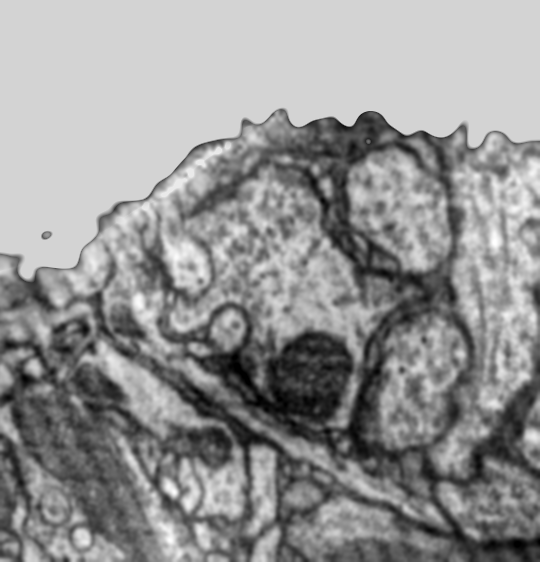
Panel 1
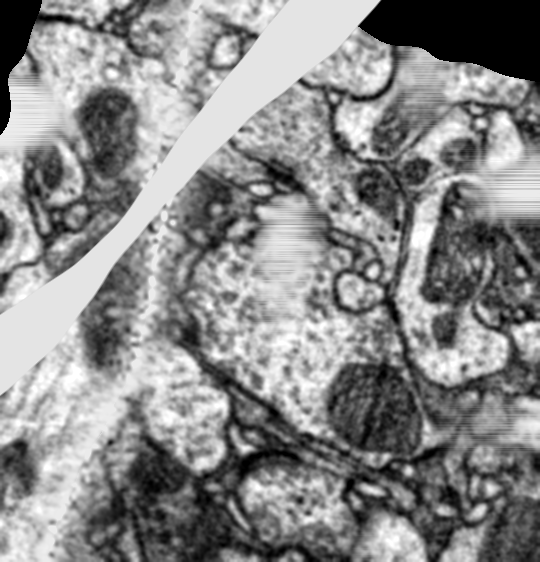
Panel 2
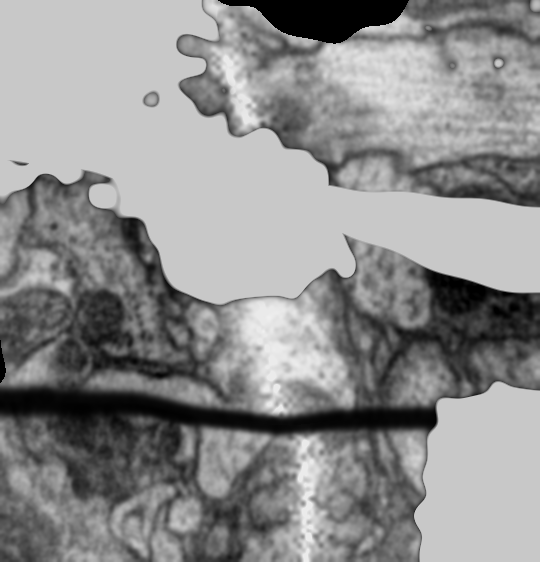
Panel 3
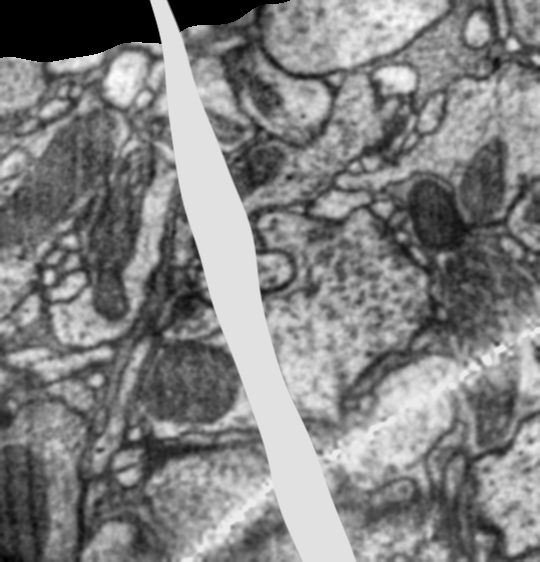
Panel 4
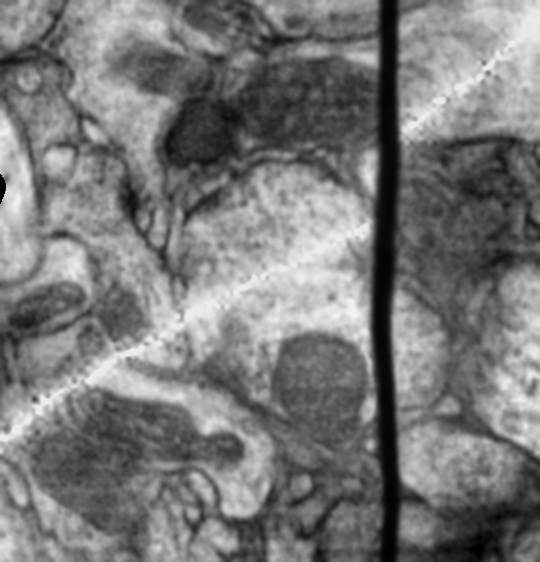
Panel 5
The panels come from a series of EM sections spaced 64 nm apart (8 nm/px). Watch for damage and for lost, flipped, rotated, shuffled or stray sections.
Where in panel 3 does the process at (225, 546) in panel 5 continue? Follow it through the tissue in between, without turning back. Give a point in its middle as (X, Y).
(185, 515)

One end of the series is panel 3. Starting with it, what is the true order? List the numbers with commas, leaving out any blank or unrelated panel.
3, 2, 5, 4, 1

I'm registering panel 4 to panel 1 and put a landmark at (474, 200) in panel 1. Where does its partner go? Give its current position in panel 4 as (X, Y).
(416, 503)

